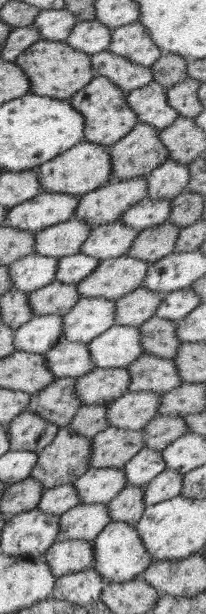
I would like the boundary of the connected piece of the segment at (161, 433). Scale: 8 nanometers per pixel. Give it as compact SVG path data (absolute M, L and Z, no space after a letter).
M159 414L142 428L144 447L159 452L187 433L187 424L181 415Z

